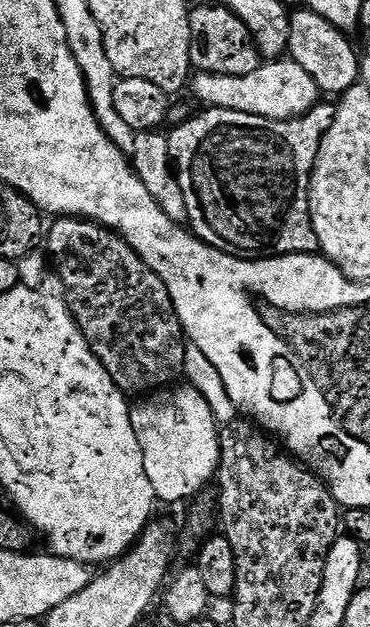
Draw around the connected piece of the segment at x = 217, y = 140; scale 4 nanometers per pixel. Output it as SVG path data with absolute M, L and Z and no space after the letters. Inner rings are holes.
M320 103L314 105L308 113L302 117L294 117L288 121L278 121L277 119L265 119L261 115L249 115L241 111L229 111L228 109L216 109L207 107L202 110L204 113L188 116L186 121L178 122L174 126L175 130L167 137L171 160L177 166L177 176L181 185L181 190L185 195L185 204L188 207L189 228L195 236L206 245L212 245L215 249L220 249L222 253L232 253L235 257L246 257L248 259L262 259L265 257L284 257L290 253L313 253L320 252L317 231L313 231L311 222L311 208L309 207L309 195L311 194L311 172L315 166L315 160L321 147L321 139L333 127L335 118L335 105Z

